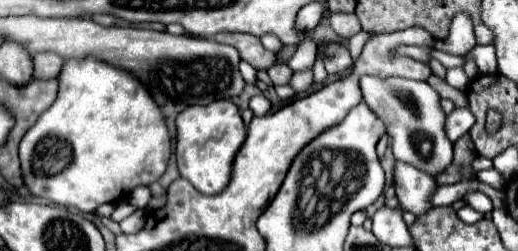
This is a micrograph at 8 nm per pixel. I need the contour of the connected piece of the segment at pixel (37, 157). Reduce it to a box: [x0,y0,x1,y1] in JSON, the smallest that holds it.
[20,56,172,212]

